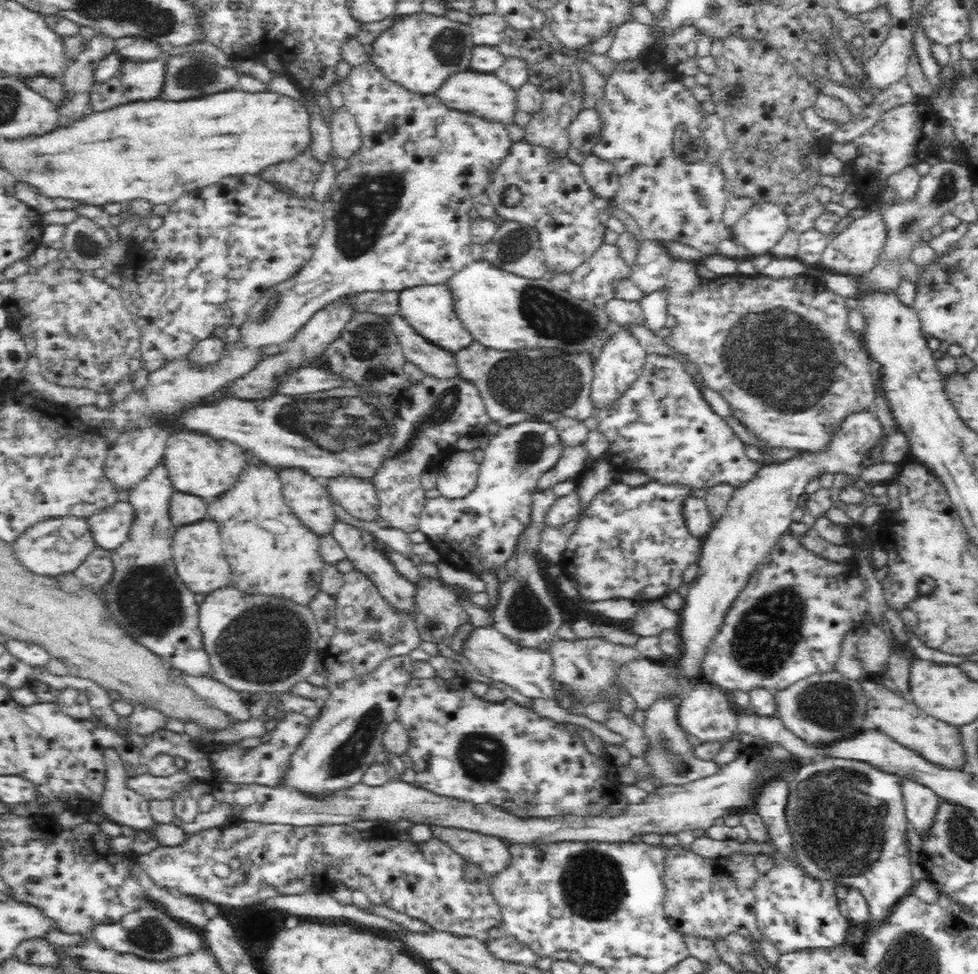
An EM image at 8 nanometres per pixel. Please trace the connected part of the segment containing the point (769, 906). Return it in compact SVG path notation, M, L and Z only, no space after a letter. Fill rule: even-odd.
M770 782L766 784L762 788L754 807L754 811L762 817L762 822L767 828L768 840L766 840L766 843L774 843L776 852L774 852L774 855L766 857L767 866L760 878L755 880L753 908L755 909L758 928L764 939L771 942L780 954L802 949L825 949L846 944L847 934L856 928L840 913L838 902L841 899L842 889L831 881L822 882L820 879L812 878L798 865L795 853L791 848L792 835L785 821L785 806L789 796L788 784L788 782Z

